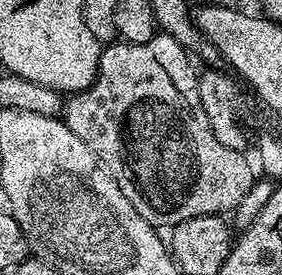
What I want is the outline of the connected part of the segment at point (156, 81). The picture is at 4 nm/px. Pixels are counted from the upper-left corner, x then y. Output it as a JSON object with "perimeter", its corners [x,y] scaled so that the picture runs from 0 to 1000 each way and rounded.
{"perimeter":[[[582,120],[543,124],[514,156],[404,149],[387,156],[358,189],[358,233],[344,244],[337,298],[305,331],[248,342],[227,364],[223,444],[245,458],[252,484],[266,484],[266,498],[280,498],[280,513],[294,513],[309,527],[309,542],[323,542],[337,556],[337,571],[355,585],[358,604],[415,662],[436,716],[450,716],[450,731],[465,731],[479,764],[528,811],[571,833],[582,833],[585,822],[596,829],[603,818],[645,811],[667,796],[688,796],[709,782],[780,782],[823,771],[840,738],[862,731],[876,687],[890,687],[904,647],[897,607],[865,578],[865,560],[855,549],[791,531],[755,495],[755,473],[734,440],[734,411],[720,396],[706,353],[706,324],[699,320],[706,273],[695,255],[684,262],[684,236],[691,240],[691,229],[674,196],[635,164],[631,149]]]}

